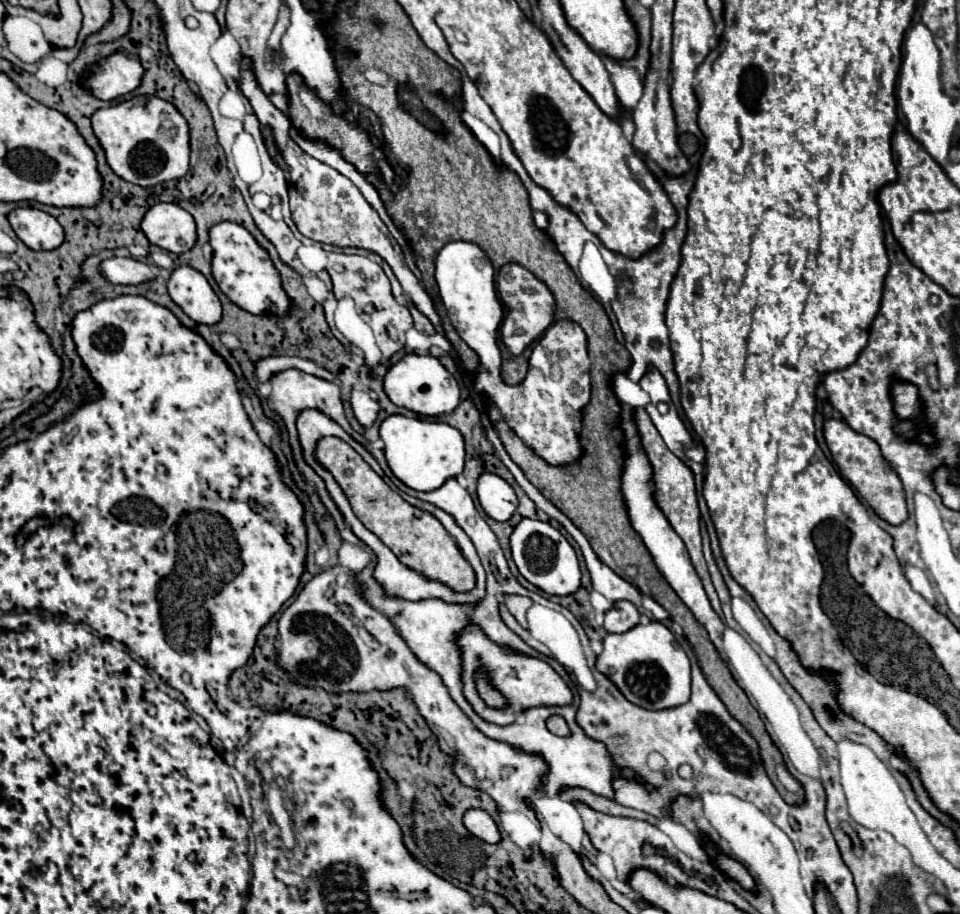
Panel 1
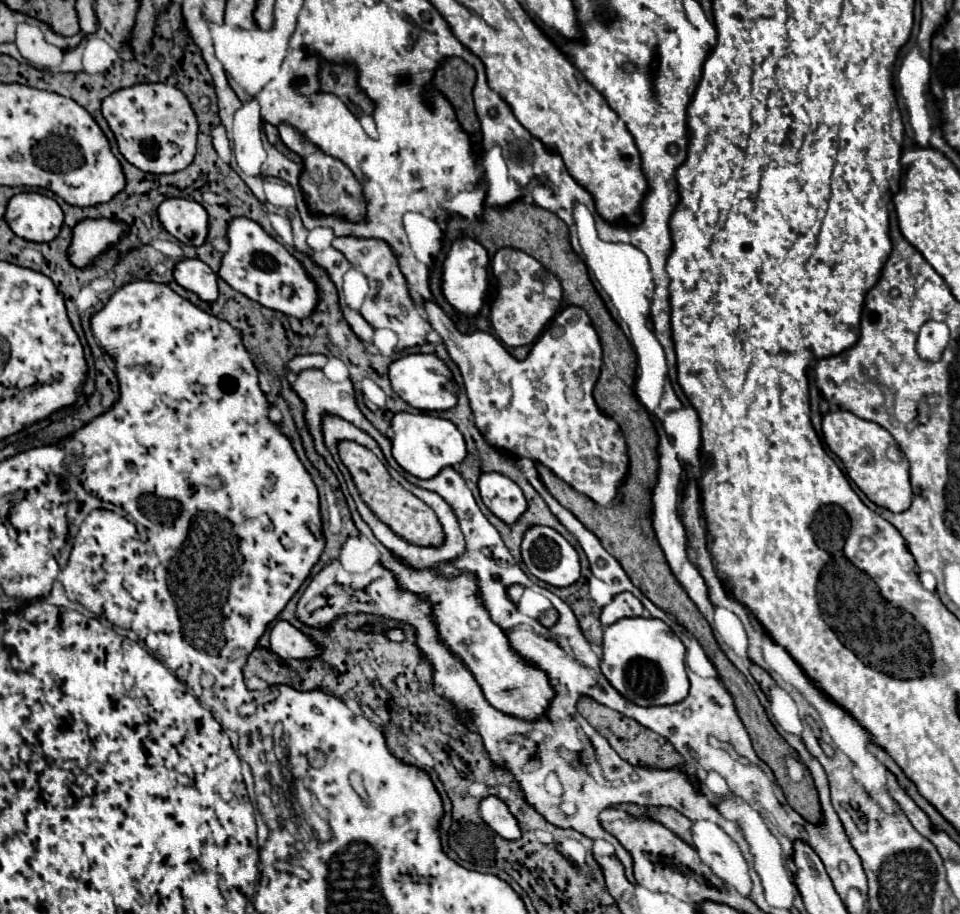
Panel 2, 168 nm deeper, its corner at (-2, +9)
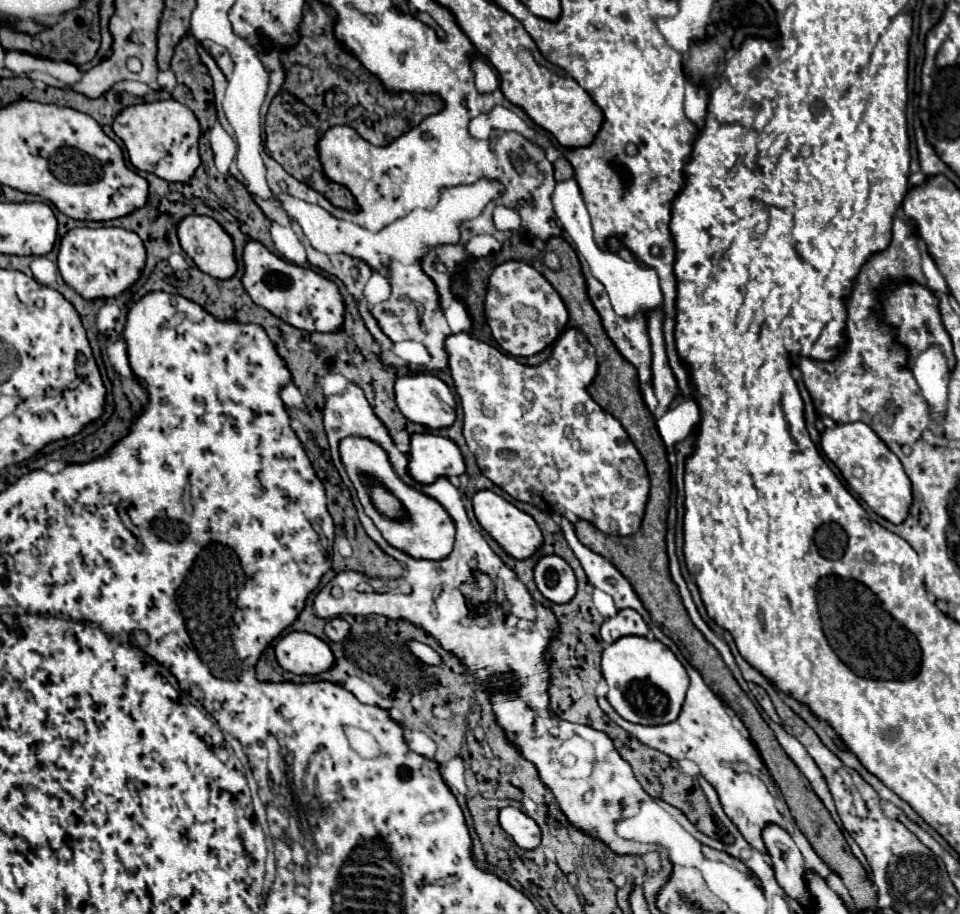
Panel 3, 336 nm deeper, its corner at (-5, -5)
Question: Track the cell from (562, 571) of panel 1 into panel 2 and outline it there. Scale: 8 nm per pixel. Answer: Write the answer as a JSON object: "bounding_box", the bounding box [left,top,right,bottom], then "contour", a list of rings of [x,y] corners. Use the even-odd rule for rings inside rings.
{"bounding_box":[522,526,580,586],"contour":[[[532,526],[522,540],[522,558],[526,568],[542,582],[550,586],[572,586],[580,578],[580,560],[576,550],[568,544],[568,540],[548,526]]]}

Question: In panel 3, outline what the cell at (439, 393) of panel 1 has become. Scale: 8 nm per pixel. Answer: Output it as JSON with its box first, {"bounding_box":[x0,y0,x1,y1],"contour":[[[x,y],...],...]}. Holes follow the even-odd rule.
{"bounding_box":[395,374,455,428],"contour":[[[413,374],[413,376],[401,376],[395,382],[395,396],[397,406],[405,418],[411,422],[417,422],[427,428],[447,428],[455,422],[455,396],[451,394],[449,386],[431,374]]]}

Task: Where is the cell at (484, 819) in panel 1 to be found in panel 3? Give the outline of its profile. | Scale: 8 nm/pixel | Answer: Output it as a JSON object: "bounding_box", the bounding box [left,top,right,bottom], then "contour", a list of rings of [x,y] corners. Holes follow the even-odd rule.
{"bounding_box":[499,808,541,850],"contour":[[[503,808],[499,812],[499,824],[505,830],[507,836],[515,840],[515,844],[523,850],[533,850],[541,842],[541,830],[527,814],[523,814],[519,808]]]}

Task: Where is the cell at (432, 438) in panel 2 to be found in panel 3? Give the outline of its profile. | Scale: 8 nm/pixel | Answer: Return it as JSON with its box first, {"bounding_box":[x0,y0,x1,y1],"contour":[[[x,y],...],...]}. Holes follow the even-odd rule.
{"bounding_box":[409,432,465,484],"contour":[[[415,432],[409,440],[409,476],[419,484],[433,484],[441,476],[461,476],[465,460],[457,444],[429,432]]]}

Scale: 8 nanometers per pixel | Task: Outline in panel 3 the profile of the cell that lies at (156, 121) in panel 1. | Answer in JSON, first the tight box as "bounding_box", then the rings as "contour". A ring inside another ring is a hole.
{"bounding_box":[113,100,201,182],"contour":[[[159,100],[159,102],[143,102],[143,104],[127,106],[115,118],[113,132],[123,140],[125,148],[129,152],[129,160],[137,170],[151,172],[167,182],[187,182],[193,176],[193,172],[197,170],[197,166],[201,164],[199,146],[197,146],[199,136],[201,136],[199,122],[197,122],[195,114],[185,104],[181,104],[177,100]]]}

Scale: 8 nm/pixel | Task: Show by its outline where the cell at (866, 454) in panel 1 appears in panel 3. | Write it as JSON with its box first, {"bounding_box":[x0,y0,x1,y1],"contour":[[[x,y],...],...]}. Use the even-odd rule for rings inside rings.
{"bounding_box":[821,422,913,524],"contour":[[[863,422],[837,424],[823,432],[821,448],[825,456],[841,470],[847,484],[853,492],[881,518],[891,524],[901,524],[909,516],[909,508],[913,502],[911,480],[905,474],[899,458],[887,448],[887,444]],[[859,472],[861,474],[859,474]]]}

